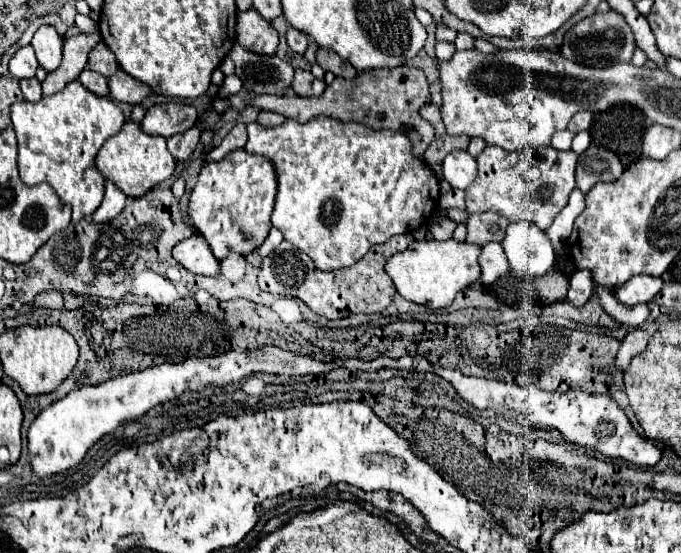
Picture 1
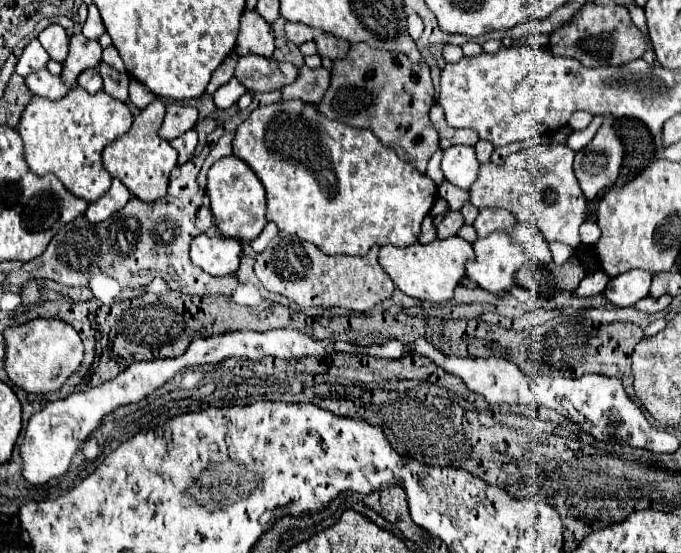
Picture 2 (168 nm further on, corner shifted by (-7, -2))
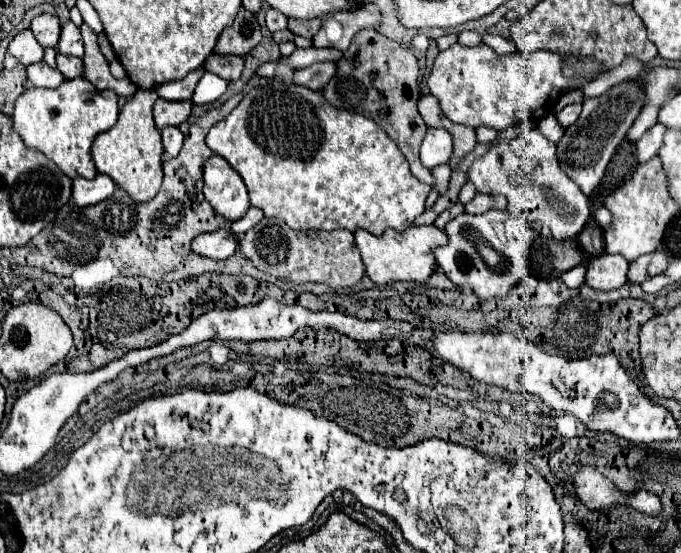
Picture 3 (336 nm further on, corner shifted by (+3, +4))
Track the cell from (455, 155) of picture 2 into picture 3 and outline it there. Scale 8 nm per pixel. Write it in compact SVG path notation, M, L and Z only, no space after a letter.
M428 128L420 144L420 160L426 168L446 164L452 156L452 136L440 128Z

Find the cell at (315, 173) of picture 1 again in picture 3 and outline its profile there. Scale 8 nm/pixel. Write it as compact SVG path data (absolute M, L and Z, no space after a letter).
M268 82L252 88L242 102L206 136L208 148L226 158L226 162L242 176L250 204L260 208L264 216L284 220L294 230L336 230L364 228L380 236L386 228L404 230L424 212L424 202L432 186L420 182L408 168L396 142L370 118L348 110L336 110L324 96L294 82Z

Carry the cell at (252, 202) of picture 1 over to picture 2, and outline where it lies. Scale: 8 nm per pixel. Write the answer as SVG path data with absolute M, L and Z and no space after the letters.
M236 156L220 158L208 172L206 192L210 198L210 210L216 220L216 228L222 238L234 238L240 242L252 242L266 226L266 188L256 172Z

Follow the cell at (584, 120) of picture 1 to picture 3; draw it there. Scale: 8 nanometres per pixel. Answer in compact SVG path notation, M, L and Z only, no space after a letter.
M568 104L560 112L556 112L556 120L560 122L560 126L568 128L570 124L574 124L578 120L580 110L582 110L582 104Z

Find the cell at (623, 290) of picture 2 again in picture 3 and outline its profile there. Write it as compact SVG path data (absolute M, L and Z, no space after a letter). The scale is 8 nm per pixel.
M620 254L594 256L586 266L586 284L596 290L614 290L628 282L628 260Z

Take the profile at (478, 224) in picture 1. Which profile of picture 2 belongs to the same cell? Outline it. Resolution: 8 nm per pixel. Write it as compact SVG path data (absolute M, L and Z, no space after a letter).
M484 208L474 220L478 238L486 238L492 232L510 232L514 224L516 224L514 216L502 208Z

